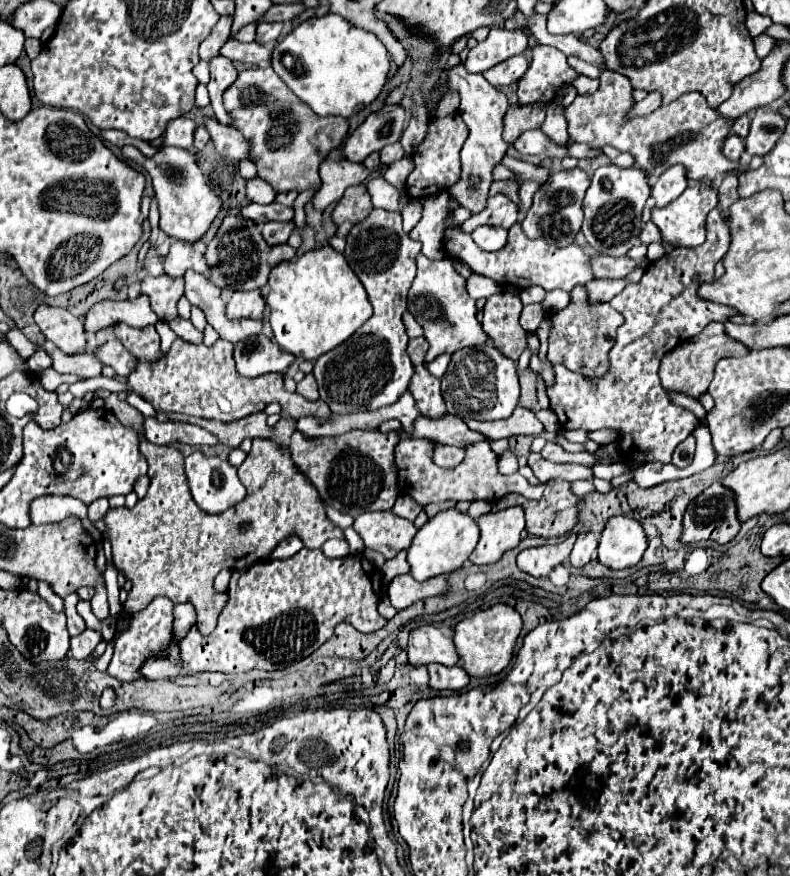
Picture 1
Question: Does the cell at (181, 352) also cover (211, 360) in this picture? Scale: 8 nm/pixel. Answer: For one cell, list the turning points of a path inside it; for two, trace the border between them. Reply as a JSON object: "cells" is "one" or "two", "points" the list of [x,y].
{"cells":"one","points":[[197,356]]}

